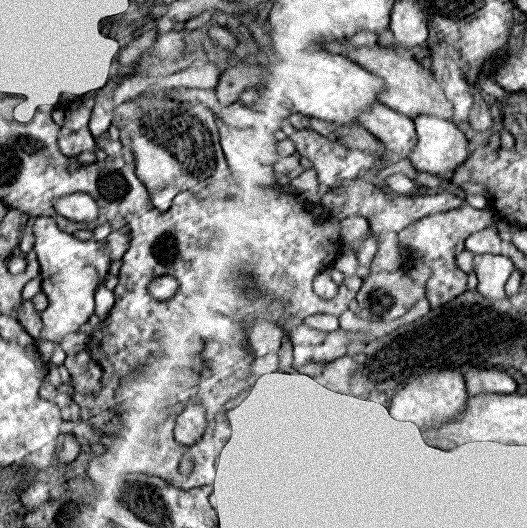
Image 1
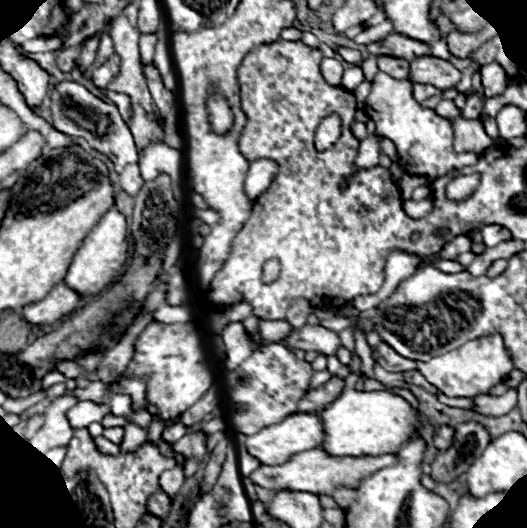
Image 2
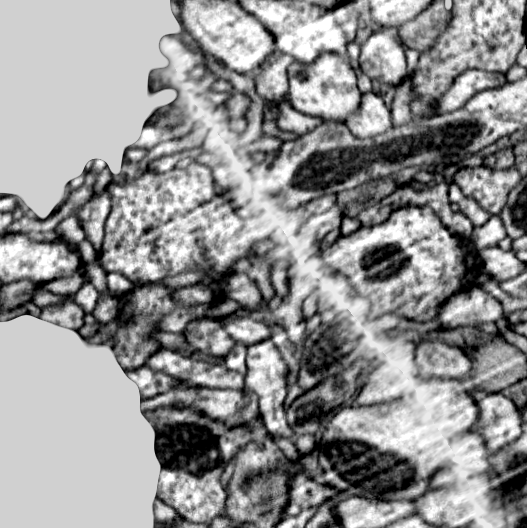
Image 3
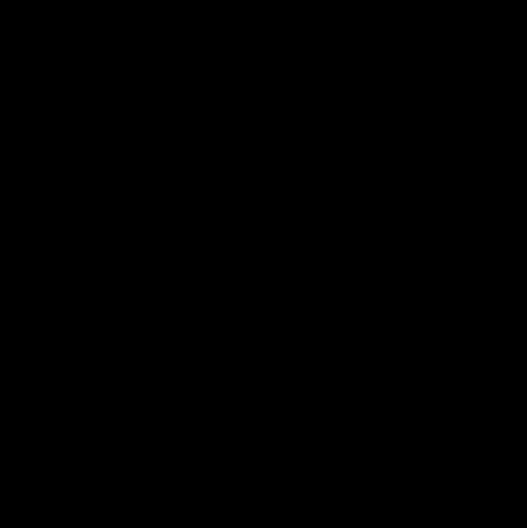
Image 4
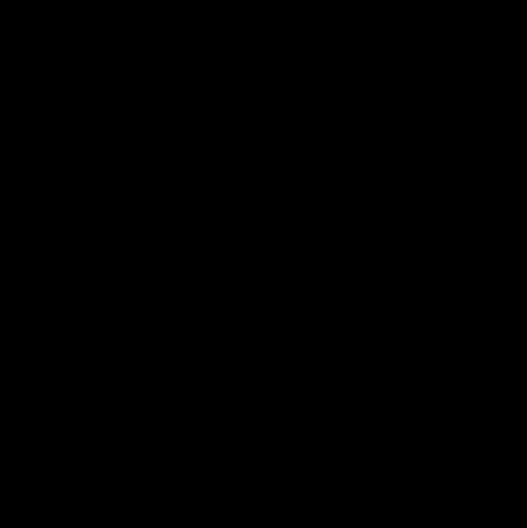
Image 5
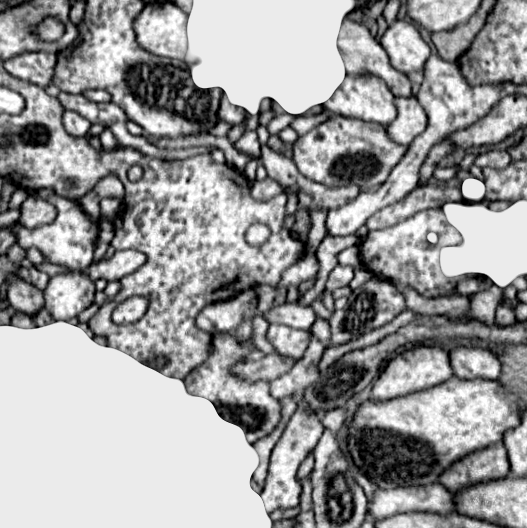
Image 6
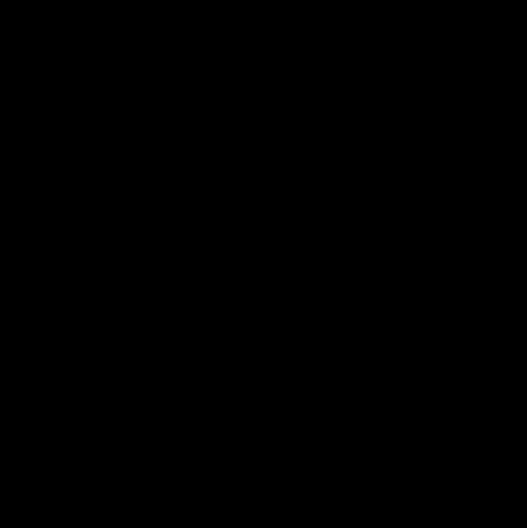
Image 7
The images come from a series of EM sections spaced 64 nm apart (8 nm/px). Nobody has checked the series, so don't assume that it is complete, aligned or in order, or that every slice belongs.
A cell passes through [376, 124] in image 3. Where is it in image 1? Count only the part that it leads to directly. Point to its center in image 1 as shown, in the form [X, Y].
[442, 148]

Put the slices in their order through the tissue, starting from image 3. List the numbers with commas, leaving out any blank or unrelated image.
3, 6, 2, 1

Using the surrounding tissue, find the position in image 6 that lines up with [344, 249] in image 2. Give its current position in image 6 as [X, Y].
[196, 207]

